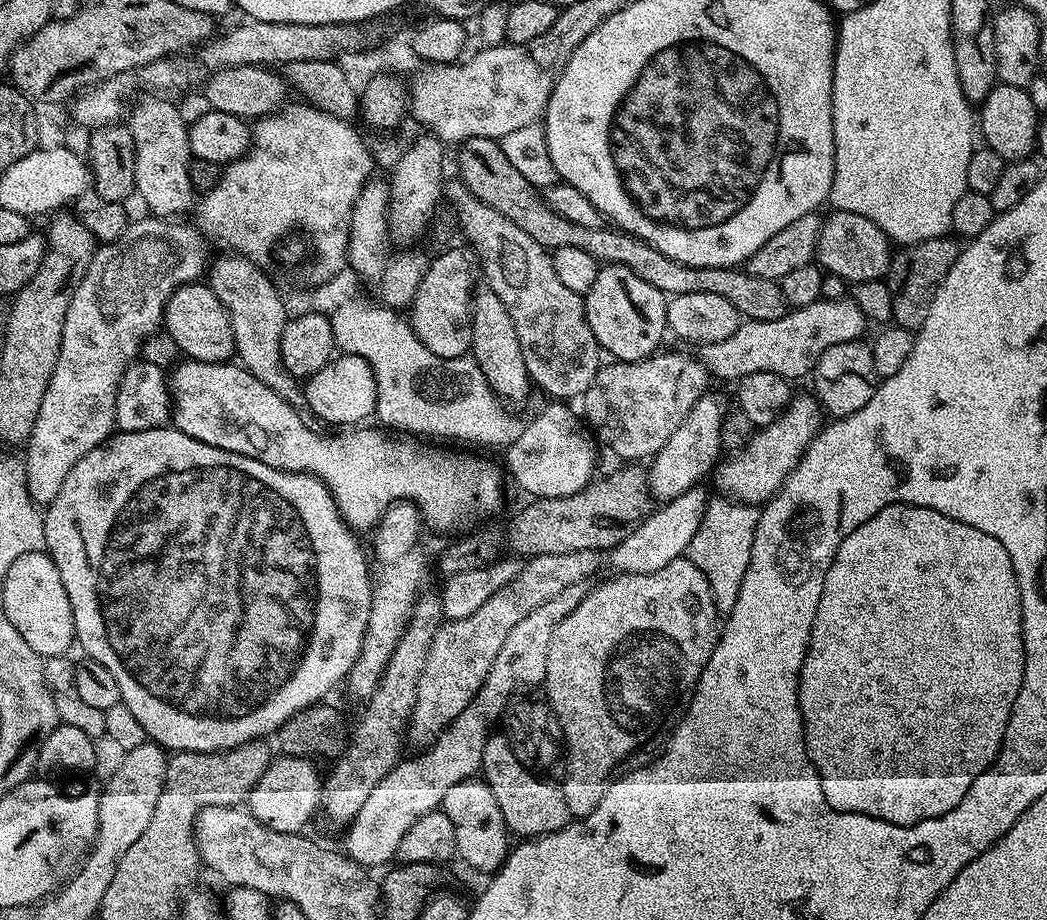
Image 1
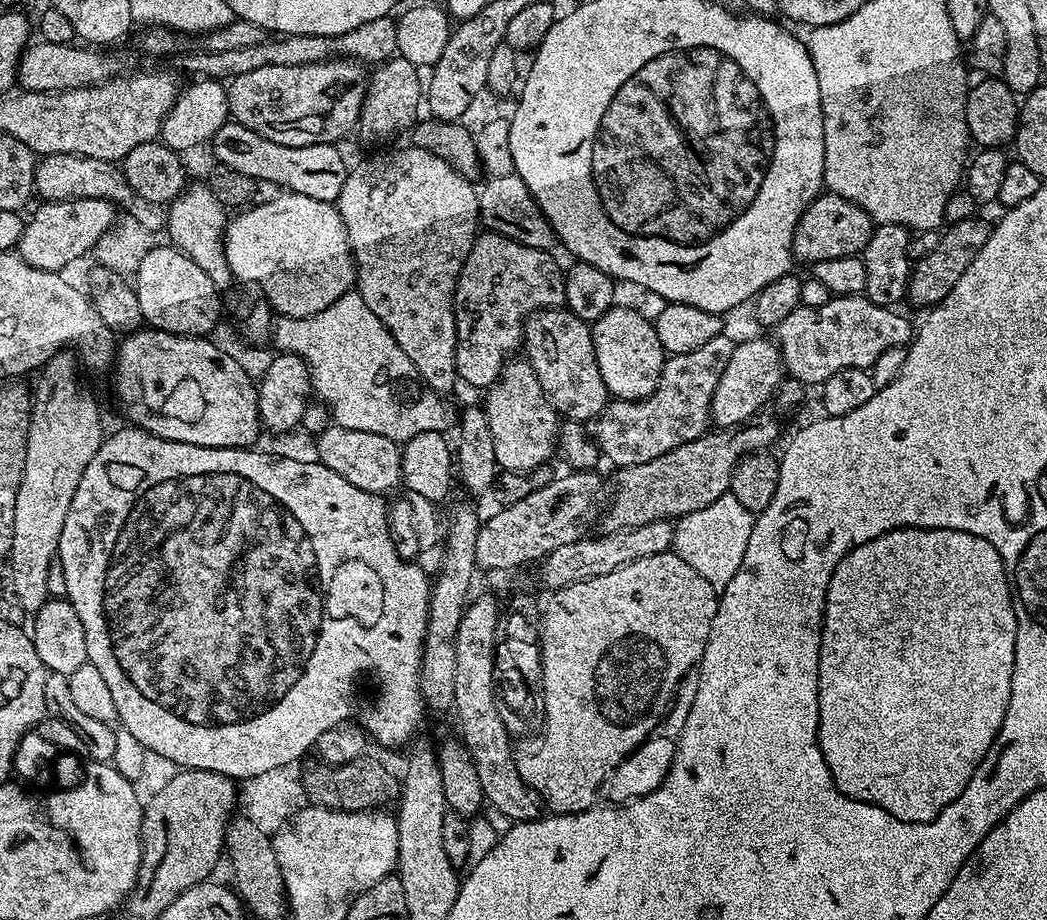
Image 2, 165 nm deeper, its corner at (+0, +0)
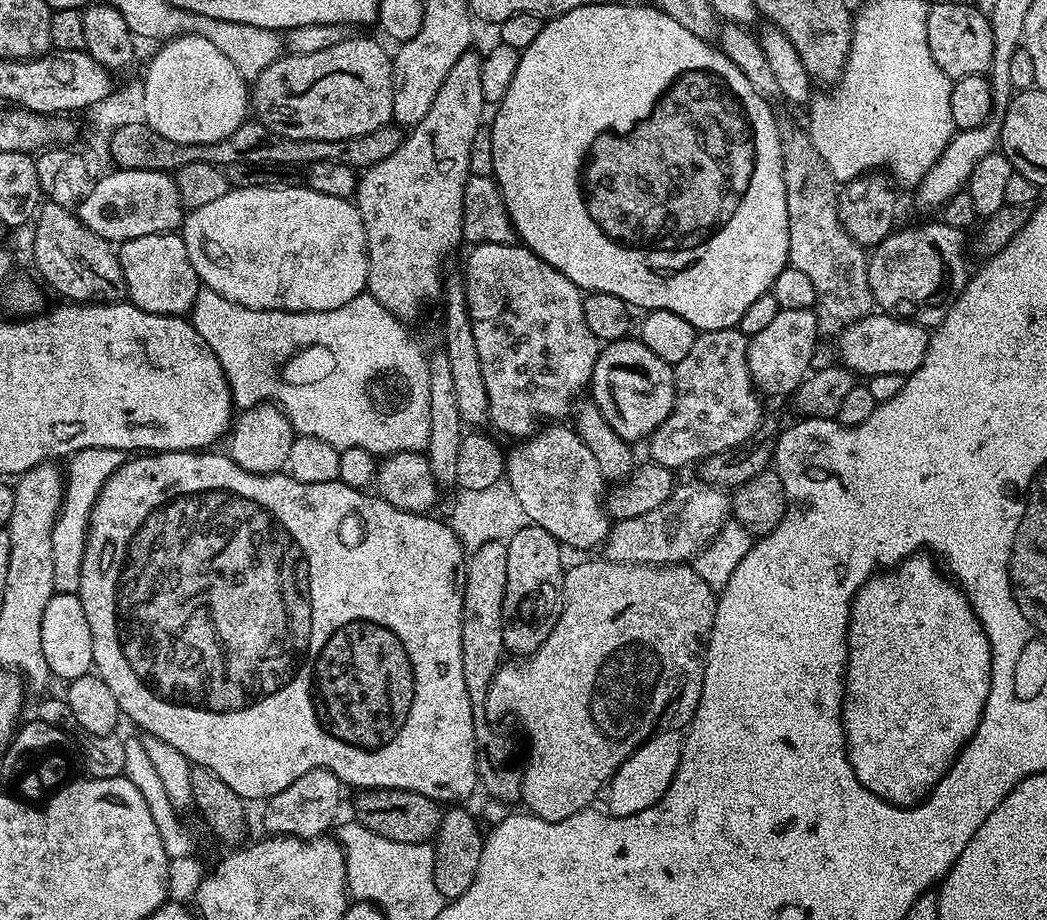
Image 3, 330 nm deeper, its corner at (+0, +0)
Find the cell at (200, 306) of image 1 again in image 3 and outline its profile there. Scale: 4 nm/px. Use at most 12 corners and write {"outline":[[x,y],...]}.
{"outline":[[176,232],[119,245],[127,299],[191,313],[201,282]]}

